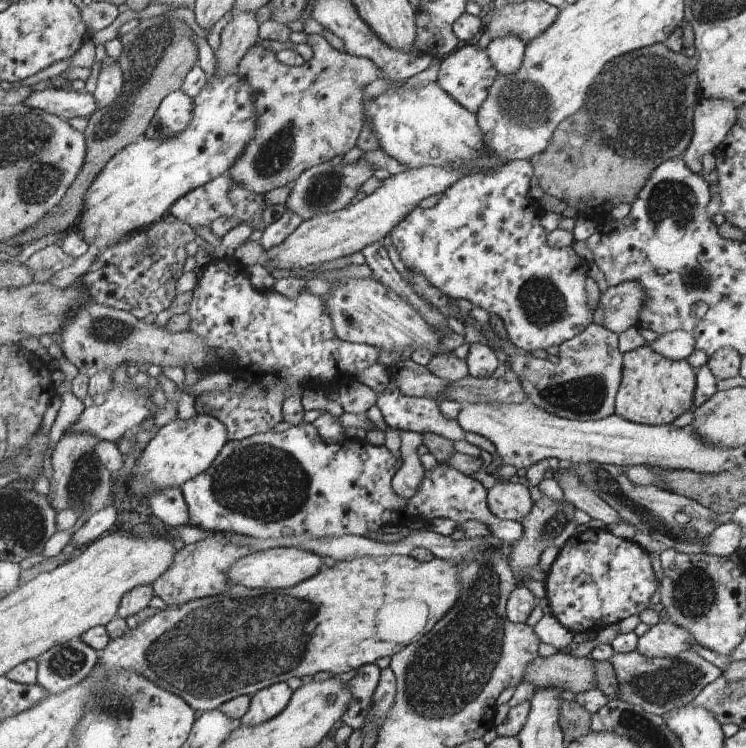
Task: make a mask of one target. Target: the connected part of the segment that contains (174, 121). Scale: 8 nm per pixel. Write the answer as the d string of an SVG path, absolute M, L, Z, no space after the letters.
M183 90L169 94L161 102L145 136L168 139L185 131L193 119L195 102Z

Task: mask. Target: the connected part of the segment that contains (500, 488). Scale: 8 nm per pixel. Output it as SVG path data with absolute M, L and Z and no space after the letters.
M515 478L490 482L488 502L495 517L515 522L522 522L536 503L526 481Z

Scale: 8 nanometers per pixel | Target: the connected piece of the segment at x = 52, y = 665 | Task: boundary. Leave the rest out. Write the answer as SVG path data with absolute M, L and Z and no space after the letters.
M82 639L55 646L36 660L38 682L49 694L63 693L88 678L99 658Z

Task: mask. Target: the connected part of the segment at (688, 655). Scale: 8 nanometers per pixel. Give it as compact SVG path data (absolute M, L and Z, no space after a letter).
M637 650L617 653L610 661L620 679L620 699L655 715L665 715L689 705L701 692L723 676L724 671L689 650L677 657L645 657Z

